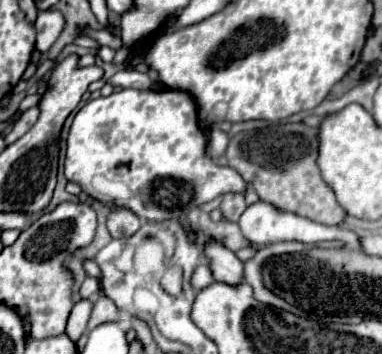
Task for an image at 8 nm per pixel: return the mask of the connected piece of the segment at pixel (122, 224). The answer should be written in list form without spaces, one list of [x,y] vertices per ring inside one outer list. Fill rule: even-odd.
[[[112,209],[106,225],[110,235],[114,239],[120,239],[120,237],[130,237],[132,233],[136,233],[140,229],[140,219],[128,209]]]

